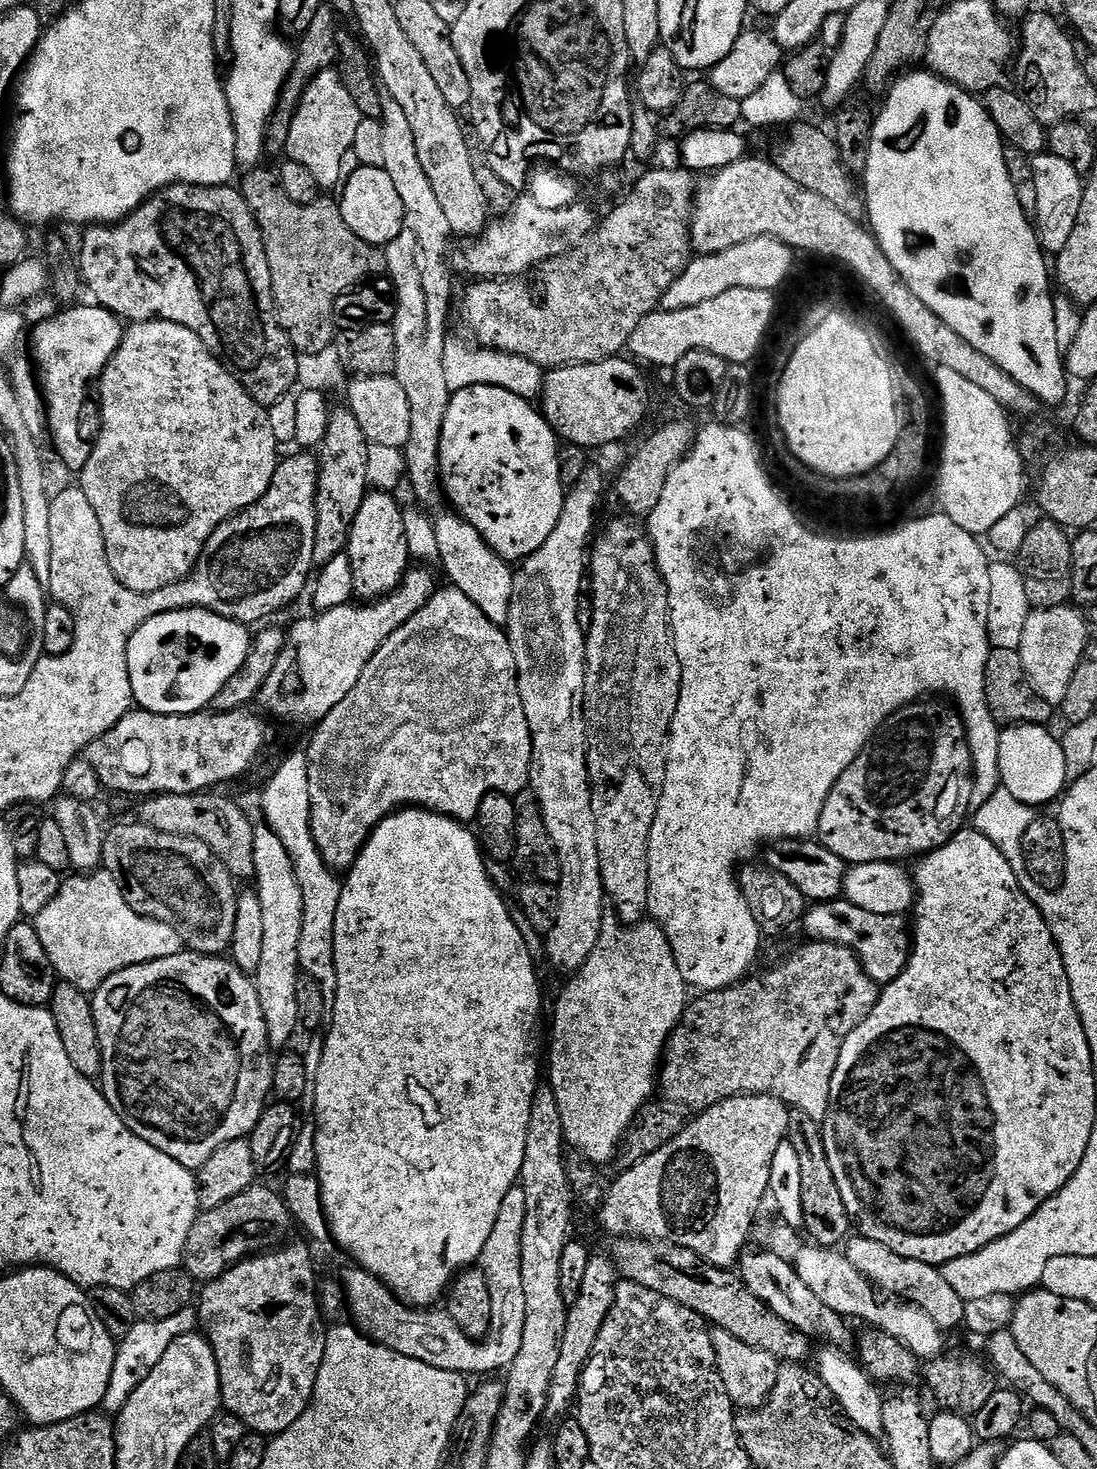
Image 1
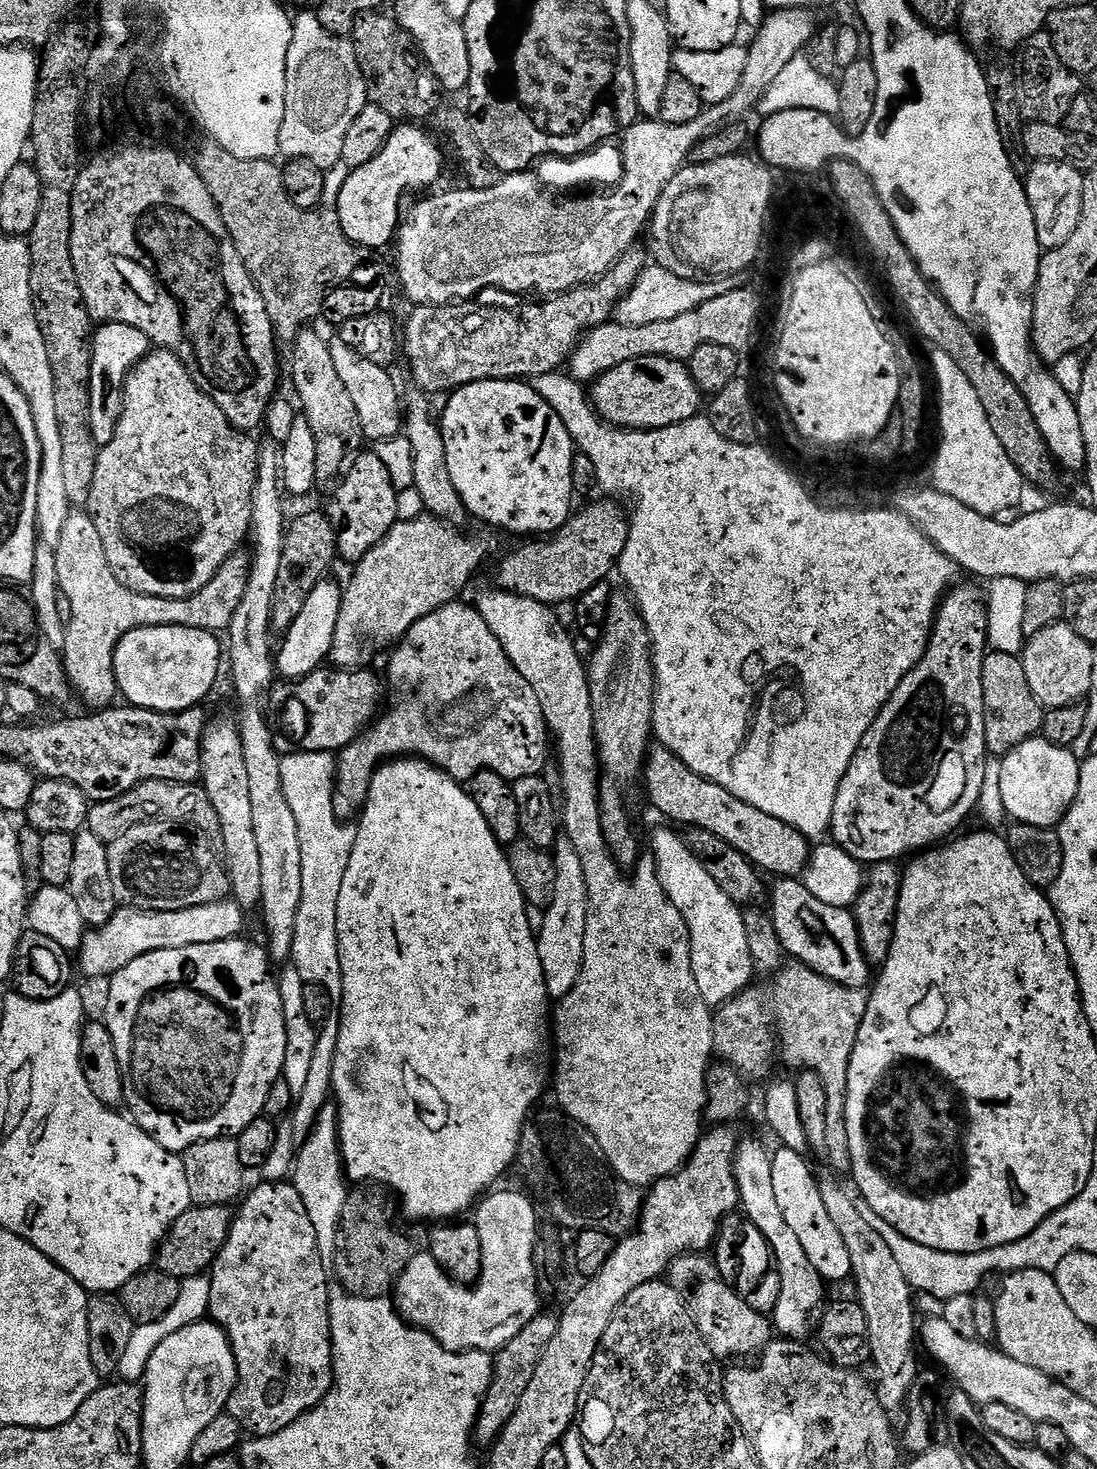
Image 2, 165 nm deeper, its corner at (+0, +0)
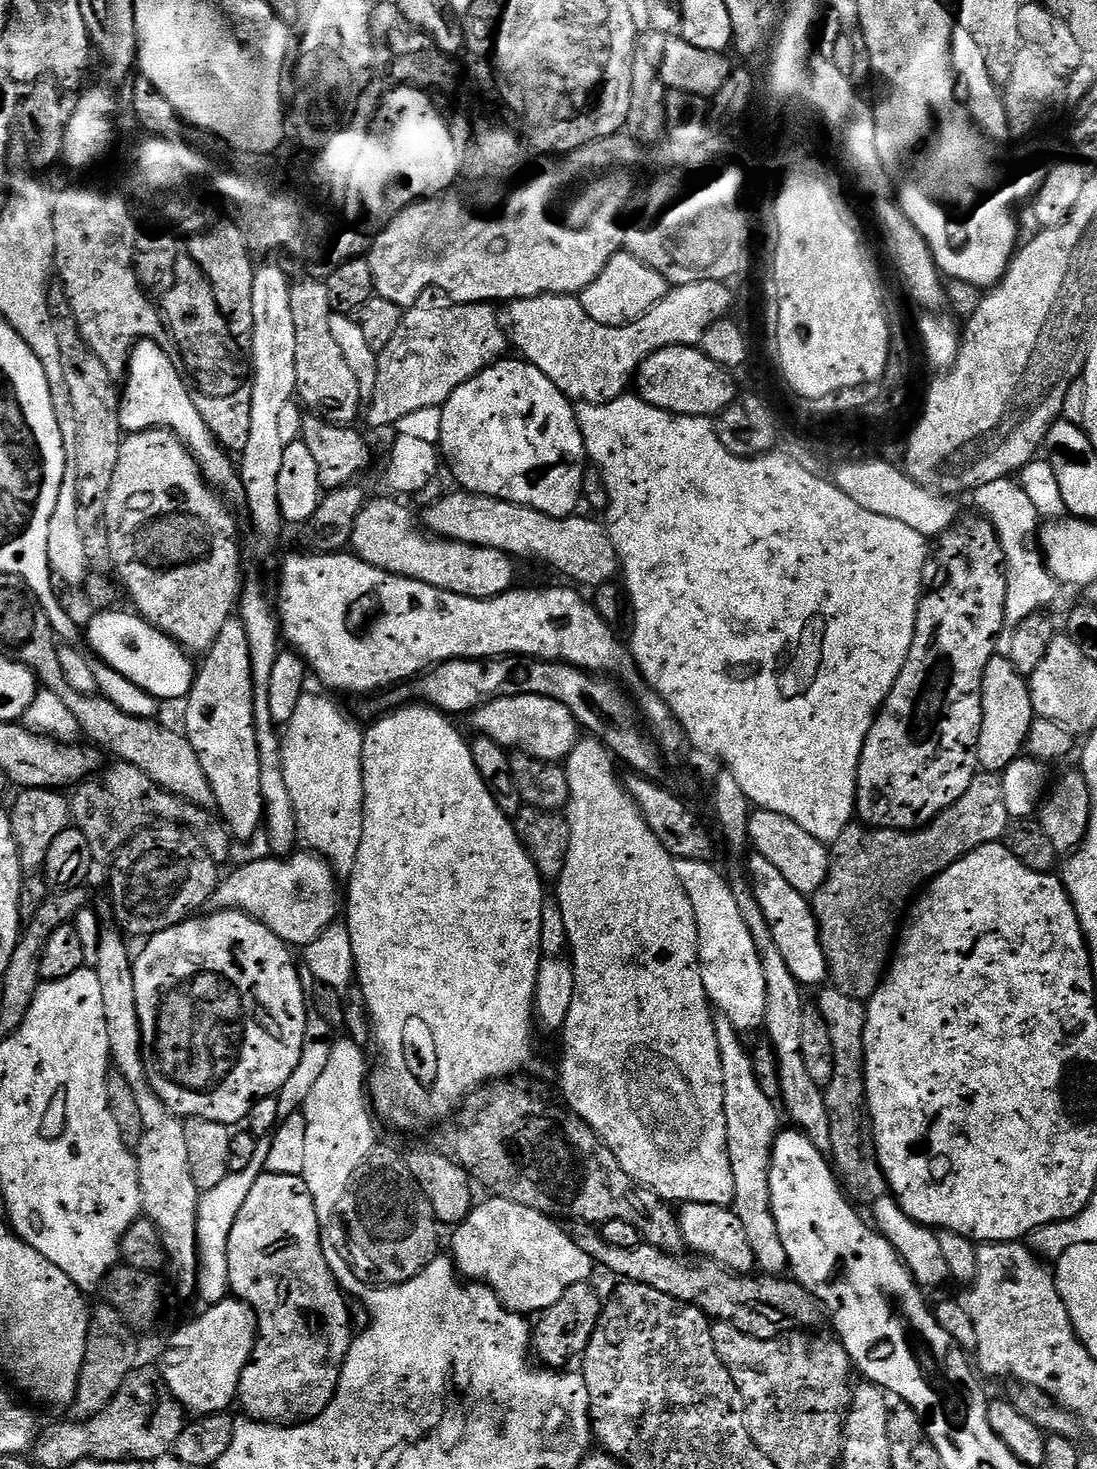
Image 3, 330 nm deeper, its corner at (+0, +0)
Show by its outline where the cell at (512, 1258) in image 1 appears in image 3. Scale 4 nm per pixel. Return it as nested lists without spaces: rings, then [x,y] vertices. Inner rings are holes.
[[[484,1198],[475,1205],[470,1215],[455,1225],[452,1236],[450,1255],[455,1263],[457,1273],[465,1281],[479,1282],[496,1293],[496,1297],[504,1303],[509,1312],[521,1314],[539,1314],[545,1312],[570,1286],[591,1281],[594,1265],[591,1258],[582,1254],[573,1242],[571,1235],[559,1228],[557,1221],[551,1216],[544,1216],[530,1206],[522,1206],[518,1202],[499,1198]]]

